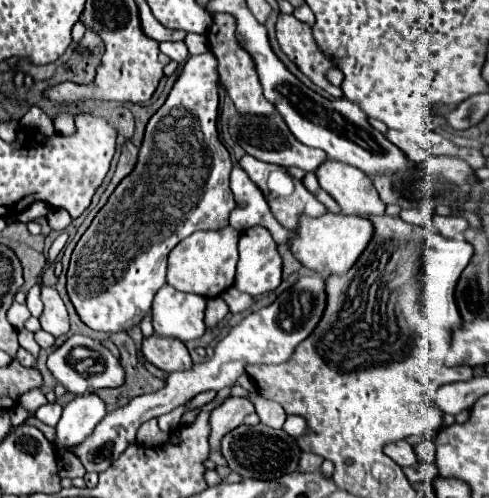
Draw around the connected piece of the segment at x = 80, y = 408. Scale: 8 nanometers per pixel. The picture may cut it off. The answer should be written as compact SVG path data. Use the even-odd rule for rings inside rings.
M96 395L76 397L62 411L62 417L56 425L54 445L56 447L74 447L74 445L82 443L94 431L94 425L98 425L98 421L102 421L104 415L106 415L106 409L104 409L104 403L100 397L96 397Z

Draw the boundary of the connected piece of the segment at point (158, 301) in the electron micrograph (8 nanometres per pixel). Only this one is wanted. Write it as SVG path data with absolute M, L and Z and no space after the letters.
M164 285L152 303L154 331L162 337L178 337L182 341L198 339L206 333L204 313L206 299Z

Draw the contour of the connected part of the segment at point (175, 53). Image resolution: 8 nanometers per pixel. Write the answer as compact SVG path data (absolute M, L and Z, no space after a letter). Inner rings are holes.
M180 41L180 43L160 43L160 51L164 55L168 55L176 63L184 63L188 59L188 55L190 55L184 41Z

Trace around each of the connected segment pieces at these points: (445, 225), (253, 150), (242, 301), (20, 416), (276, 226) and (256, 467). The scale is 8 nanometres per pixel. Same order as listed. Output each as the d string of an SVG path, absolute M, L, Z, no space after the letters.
M435 215L433 219L434 231L440 233L446 239L460 237L460 233L468 227L466 221L462 221L459 216L441 216Z
M236 113L234 117L228 119L228 133L248 155L252 155L264 163L274 163L280 167L300 167L304 171L316 171L318 165L322 161L326 161L326 153L322 153L320 149L310 149L310 147L302 145L290 133L290 129L286 129L286 123L282 121L282 117L278 117L278 113L272 113L272 115Z
M230 287L228 290L224 291L221 297L226 301L232 314L245 310L246 301L250 300L253 302L253 299L249 295L236 291L234 287Z
M16 405L14 409L10 409L10 419L12 419L12 425L16 427L16 425L22 425L26 419L30 419L32 417L32 413L30 411L26 411L22 405Z
M240 167L232 169L230 175L230 189L234 193L234 201L236 207L230 213L230 225L238 231L242 229L250 229L250 227L266 227L276 243L288 245L288 241L292 239L292 231L284 229L272 215L268 201L264 199L262 191L250 181L250 177L246 177L246 171Z
M258 423L254 427L240 425L238 429L230 431L222 439L222 455L228 461L228 467L234 473L242 475L244 479L270 481L270 479L278 479L286 473L294 473L294 471L298 471L300 453L302 451L298 449L296 439L292 439L282 429L272 429L272 427L266 427L262 423Z

